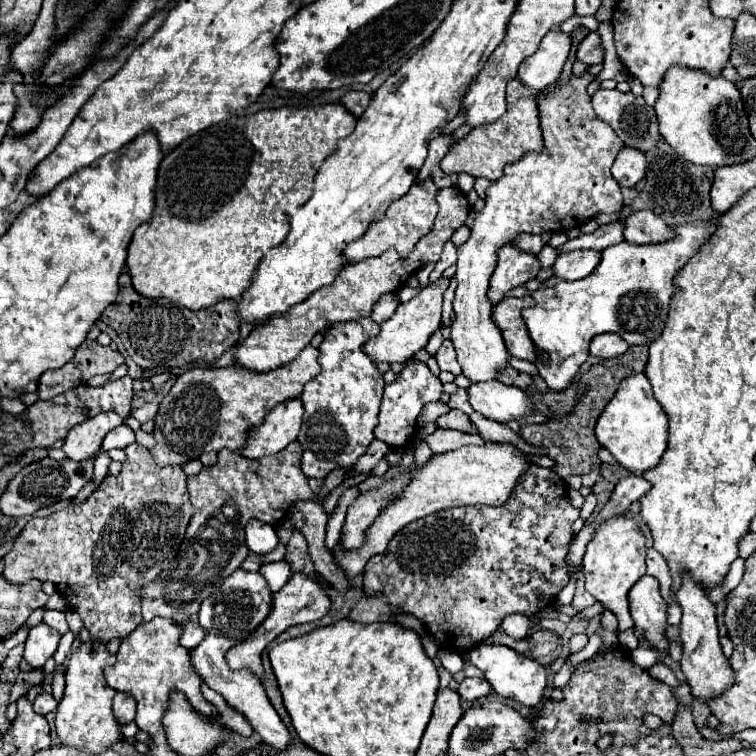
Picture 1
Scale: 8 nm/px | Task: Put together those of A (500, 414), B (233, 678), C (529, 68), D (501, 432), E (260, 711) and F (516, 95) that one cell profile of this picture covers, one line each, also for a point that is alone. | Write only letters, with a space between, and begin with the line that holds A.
A
B E
C
D
F

